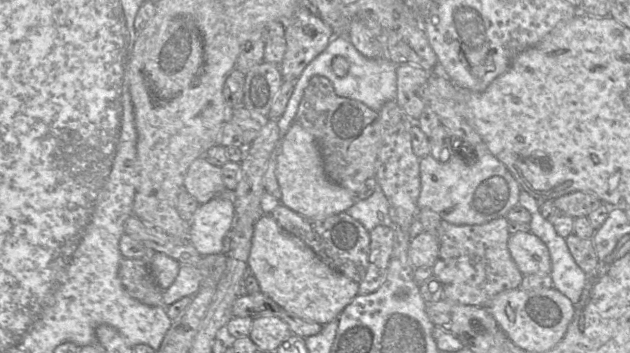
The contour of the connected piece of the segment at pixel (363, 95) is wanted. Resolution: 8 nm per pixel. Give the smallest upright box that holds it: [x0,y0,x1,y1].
[277,35,397,138]

